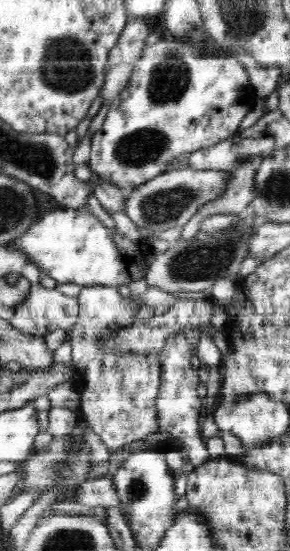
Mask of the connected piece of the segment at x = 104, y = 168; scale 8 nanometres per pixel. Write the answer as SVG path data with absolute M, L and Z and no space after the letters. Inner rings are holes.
M163 40L163 42L157 42L155 46L149 46L145 48L141 58L137 60L134 65L134 70L132 71L131 81L123 92L120 92L111 102L107 116L104 120L103 126L96 130L91 136L91 151L90 151L90 161L88 162L93 174L97 175L99 178L103 179L117 188L128 189L129 191L134 189L135 186L142 185L144 182L167 172L167 164L171 164L175 158L183 156L185 152L195 152L195 150L201 150L201 148L207 148L207 146L215 146L217 142L225 140L232 135L234 135L239 130L239 124L241 120L245 118L245 114L249 110L253 110L255 106L255 100L257 100L257 95L253 96L253 88L251 87L251 82L249 82L249 75L247 71L241 65L241 62L235 58L235 56L221 56L221 54L207 54L207 56L195 56L193 50L189 48L190 43L175 42L175 40Z

